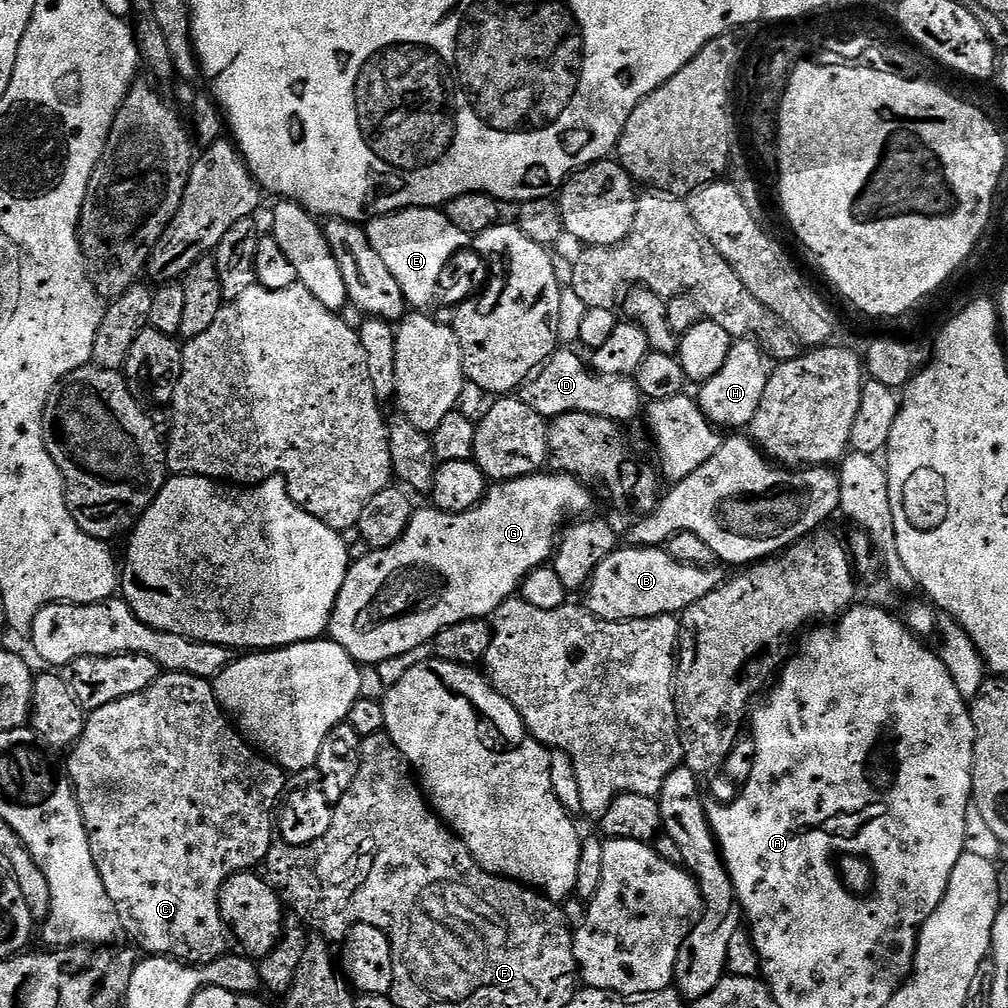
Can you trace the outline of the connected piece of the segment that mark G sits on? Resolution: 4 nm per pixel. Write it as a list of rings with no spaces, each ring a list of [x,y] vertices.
[[[537,474],[534,476],[523,476],[517,480],[505,480],[496,482],[487,489],[486,495],[480,503],[476,504],[470,510],[465,512],[442,512],[435,506],[427,506],[421,510],[413,511],[410,522],[398,538],[389,548],[377,548],[369,551],[369,556],[364,556],[360,561],[353,563],[346,574],[346,582],[342,582],[342,590],[336,599],[336,605],[332,611],[332,621],[328,624],[328,632],[331,639],[335,640],[338,646],[342,646],[352,659],[361,666],[377,666],[383,660],[394,658],[398,655],[404,655],[408,651],[414,650],[423,644],[432,642],[436,639],[444,628],[450,628],[455,624],[462,623],[464,620],[483,620],[491,617],[500,607],[513,599],[520,591],[520,585],[524,583],[525,578],[535,571],[536,568],[543,568],[553,559],[557,550],[557,543],[561,538],[562,529],[565,527],[567,516],[570,518],[580,518],[592,511],[592,496],[589,485],[582,480],[577,480],[575,476],[565,476],[563,474]]]

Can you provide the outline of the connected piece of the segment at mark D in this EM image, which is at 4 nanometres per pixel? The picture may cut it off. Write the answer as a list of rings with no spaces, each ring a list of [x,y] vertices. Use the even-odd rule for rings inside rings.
[[[557,350],[539,372],[524,385],[522,399],[526,406],[545,418],[581,412],[594,414],[607,420],[625,422],[642,412],[642,397],[636,388],[636,381],[612,374],[597,374],[587,363],[580,361],[576,352]],[[641,404],[641,408],[640,408]]]

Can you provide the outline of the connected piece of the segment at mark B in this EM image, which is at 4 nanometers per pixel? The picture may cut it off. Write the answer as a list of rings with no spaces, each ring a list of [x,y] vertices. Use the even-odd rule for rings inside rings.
[[[617,547],[616,551],[610,553],[592,572],[592,577],[587,583],[587,611],[600,620],[619,622],[620,620],[654,619],[656,616],[675,617],[677,614],[685,612],[690,606],[694,606],[694,602],[706,598],[706,594],[710,594],[716,588],[719,588],[722,583],[722,576],[715,572],[715,567],[684,564],[668,555],[663,547],[627,547]]]

